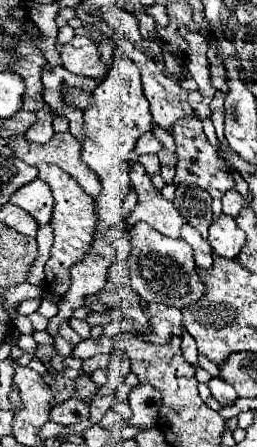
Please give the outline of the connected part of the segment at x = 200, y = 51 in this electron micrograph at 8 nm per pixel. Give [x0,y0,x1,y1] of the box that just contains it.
[179,27,217,97]

